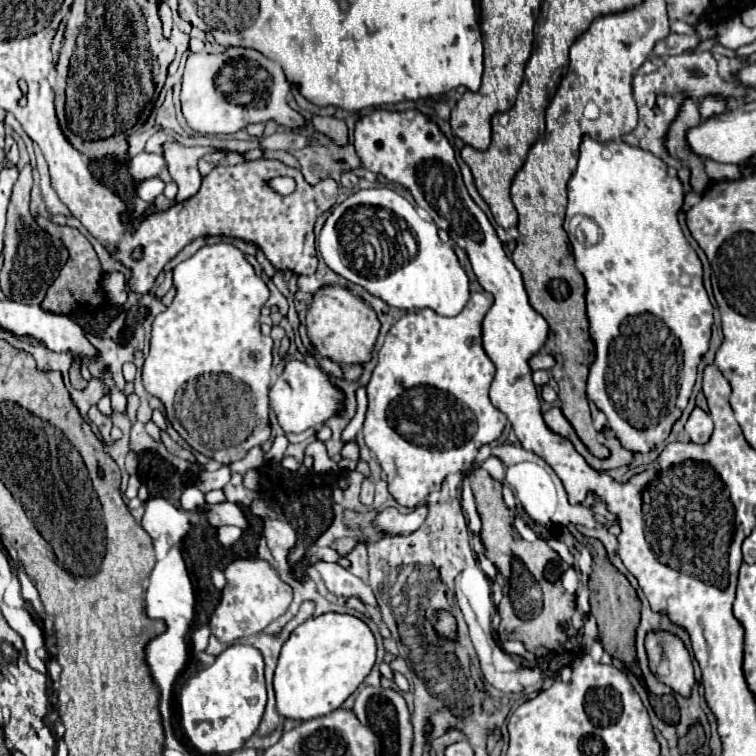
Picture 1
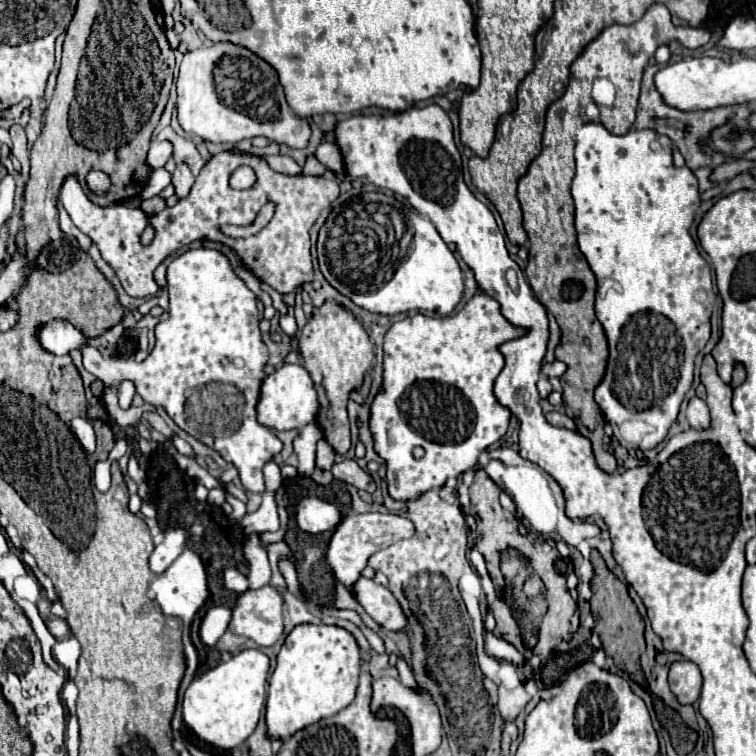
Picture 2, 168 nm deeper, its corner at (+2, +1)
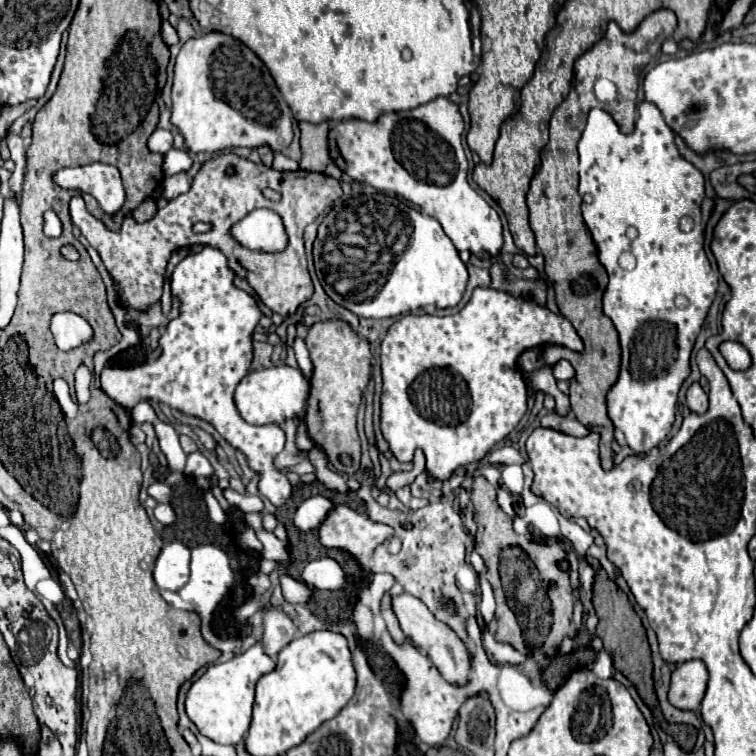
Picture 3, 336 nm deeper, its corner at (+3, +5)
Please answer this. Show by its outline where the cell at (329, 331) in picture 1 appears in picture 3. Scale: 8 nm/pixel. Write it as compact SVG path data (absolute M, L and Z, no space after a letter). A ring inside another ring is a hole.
M332 319L314 323L308 329L306 345L314 363L314 373L310 381L310 397L306 407L306 429L314 445L318 445L324 453L328 463L338 469L340 473L354 475L360 469L360 437L356 431L356 415L362 401L362 391L370 379L370 345L368 341L360 339L346 321ZM340 453L350 453L354 459L352 467L346 467L338 461Z

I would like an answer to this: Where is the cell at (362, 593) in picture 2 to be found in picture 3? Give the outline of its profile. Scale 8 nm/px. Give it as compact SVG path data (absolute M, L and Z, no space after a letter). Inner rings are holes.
M402 593L398 597L392 597L392 607L396 611L396 617L402 625L402 631L404 635L412 637L412 641L416 641L416 645L420 645L428 657L432 659L432 663L436 665L436 669L442 673L442 677L456 685L456 687L462 687L468 683L468 673L472 669L472 657L464 645L464 641L442 621L438 621L430 611L428 607L416 599L414 595L408 595L408 593Z

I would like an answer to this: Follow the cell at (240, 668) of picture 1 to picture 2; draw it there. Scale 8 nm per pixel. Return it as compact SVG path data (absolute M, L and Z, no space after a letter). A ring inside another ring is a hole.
M245 649L191 681L183 697L183 723L191 733L215 749L235 749L255 731L265 705L265 681L269 657L261 649Z

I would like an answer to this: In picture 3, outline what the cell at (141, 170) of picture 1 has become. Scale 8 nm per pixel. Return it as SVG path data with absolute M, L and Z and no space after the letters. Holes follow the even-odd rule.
M156 129L148 139L148 149L154 153L168 153L172 149L172 133L166 129Z

